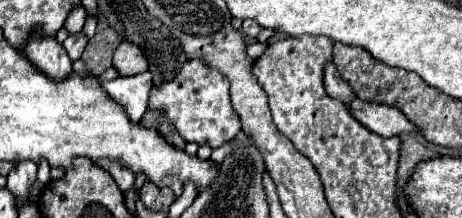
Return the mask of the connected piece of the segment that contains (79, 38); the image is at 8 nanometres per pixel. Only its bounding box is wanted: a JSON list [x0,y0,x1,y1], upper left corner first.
[63,31,87,61]

